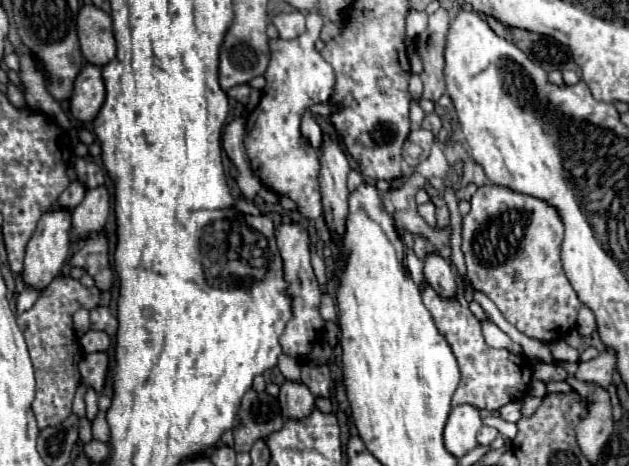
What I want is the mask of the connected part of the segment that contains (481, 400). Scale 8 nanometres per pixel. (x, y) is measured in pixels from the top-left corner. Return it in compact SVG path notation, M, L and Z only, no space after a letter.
M431 286L425 288L423 302L425 302L427 310L431 312L431 318L437 326L437 330L445 336L447 344L451 346L451 350L457 358L459 370L461 370L461 382L453 396L453 406L473 404L477 408L497 410L497 408L505 406L507 402L525 398L527 386L529 386L531 374L533 374L533 366L525 356L513 356L507 350L497 350L497 348L487 346L483 340L483 334L481 334L481 324L471 314L471 310L461 306L457 300L439 298Z

